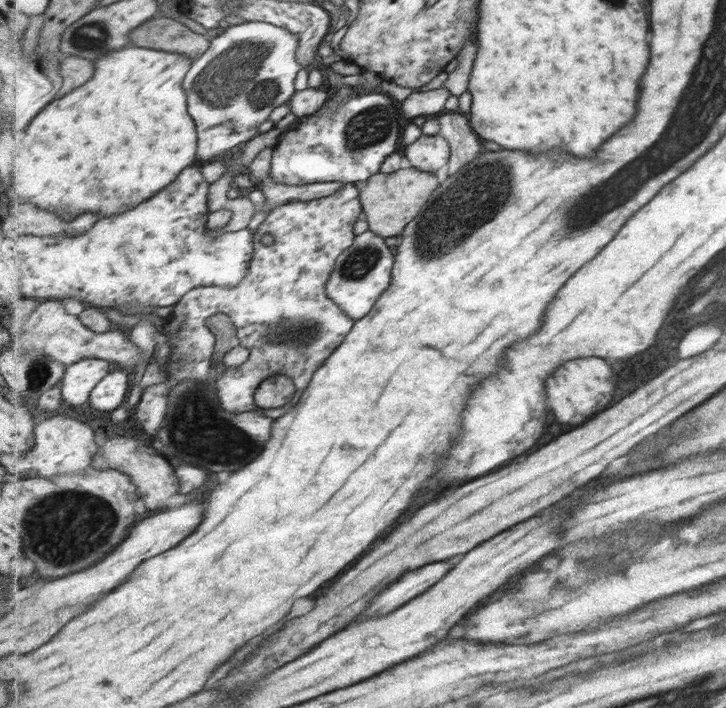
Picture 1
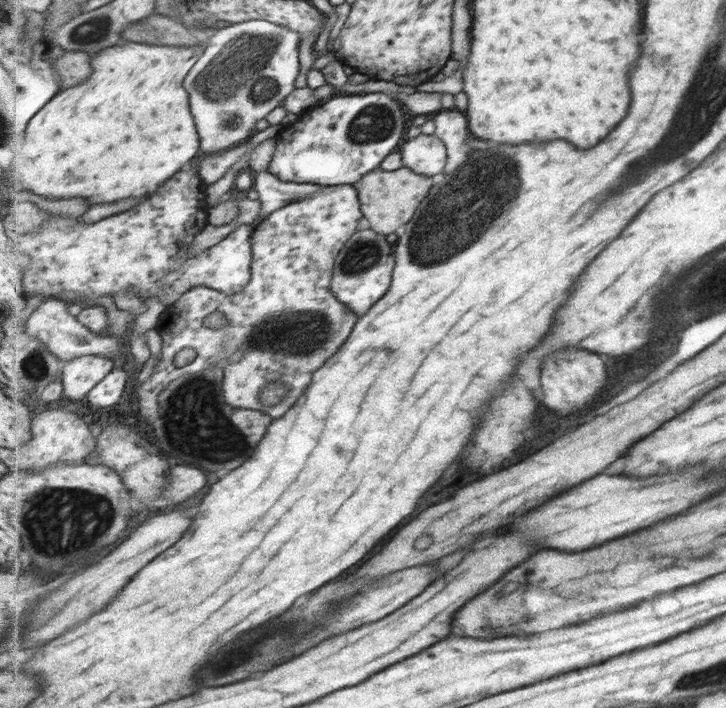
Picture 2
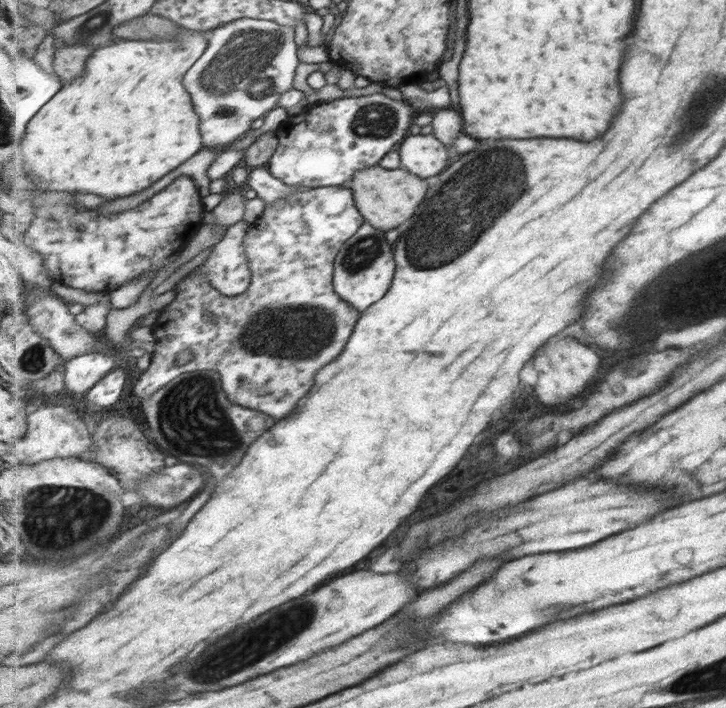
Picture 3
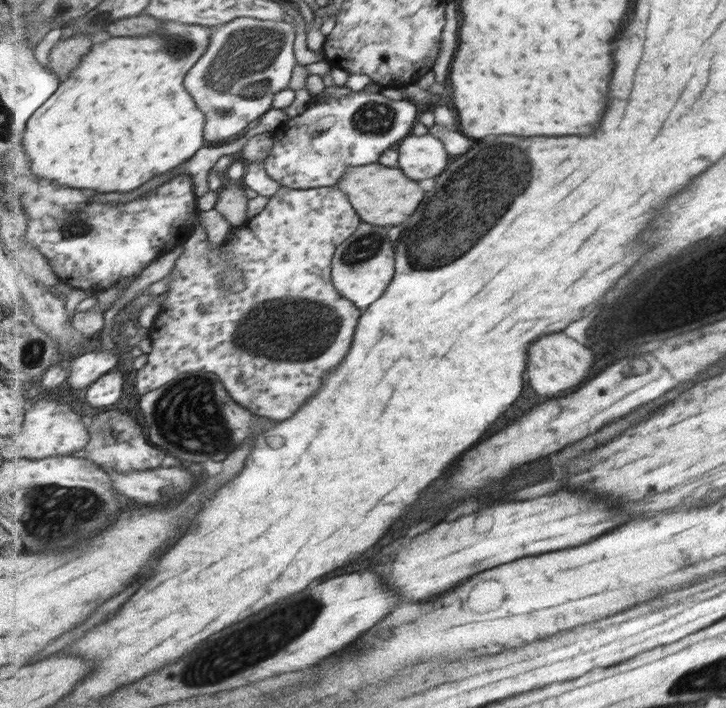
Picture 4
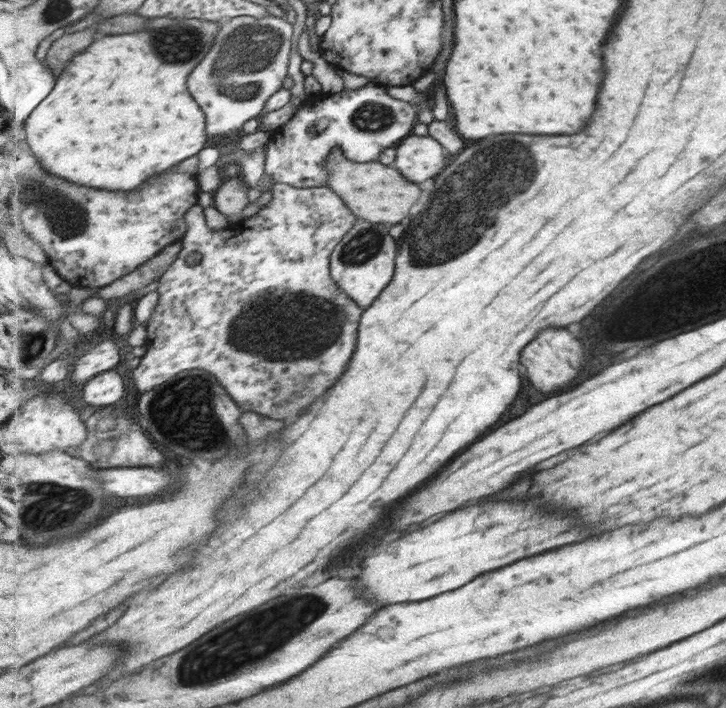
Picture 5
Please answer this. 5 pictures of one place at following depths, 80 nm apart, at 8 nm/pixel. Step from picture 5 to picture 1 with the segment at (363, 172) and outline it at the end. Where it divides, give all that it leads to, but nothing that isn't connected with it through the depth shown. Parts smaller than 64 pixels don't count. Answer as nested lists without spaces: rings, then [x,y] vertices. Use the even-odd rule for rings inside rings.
[[[418,168],[399,170],[395,174],[379,174],[366,181],[359,182],[357,187],[361,193],[362,207],[369,222],[369,229],[383,238],[401,236],[401,230],[421,214],[423,206],[429,202],[431,194],[439,188],[439,178],[431,172],[423,172]]]

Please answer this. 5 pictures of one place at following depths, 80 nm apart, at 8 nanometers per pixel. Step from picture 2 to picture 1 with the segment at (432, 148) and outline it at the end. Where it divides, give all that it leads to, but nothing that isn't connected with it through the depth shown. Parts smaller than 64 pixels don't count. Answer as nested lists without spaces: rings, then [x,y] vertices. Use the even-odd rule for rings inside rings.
[[[439,135],[421,136],[419,140],[404,148],[407,166],[413,166],[427,172],[437,172],[449,164],[451,147],[449,141]]]

